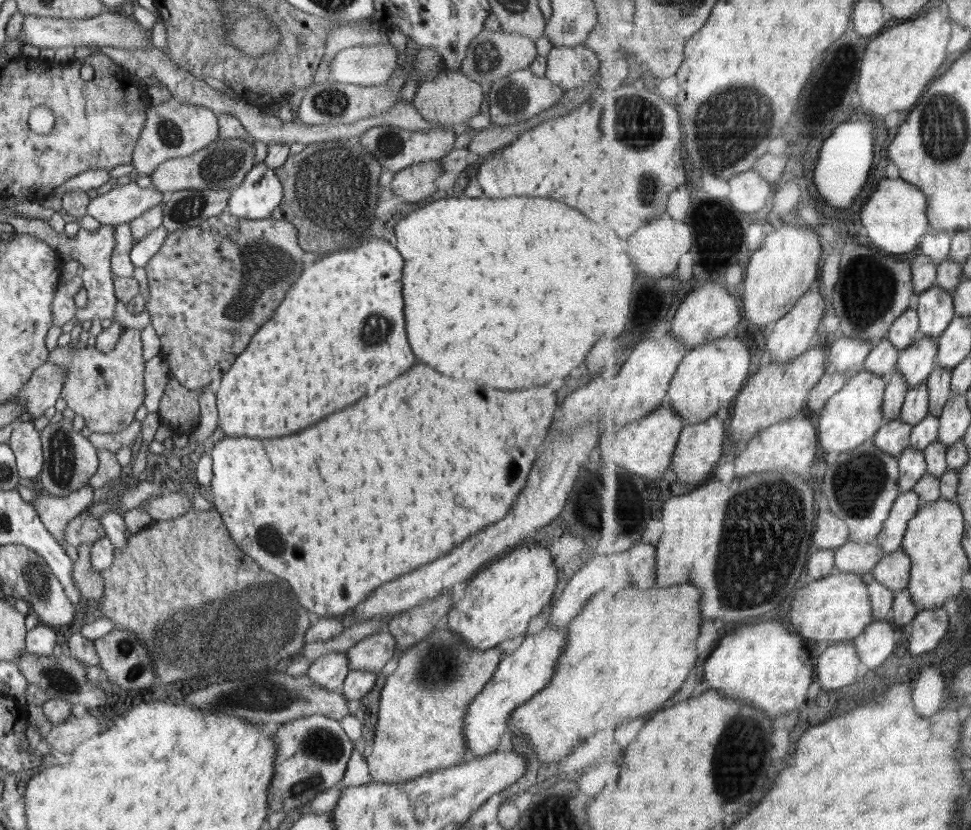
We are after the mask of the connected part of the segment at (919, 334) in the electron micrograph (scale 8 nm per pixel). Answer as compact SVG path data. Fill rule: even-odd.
M918 307L910 308L891 328L888 336L896 347L904 350L927 337L922 330L921 314Z

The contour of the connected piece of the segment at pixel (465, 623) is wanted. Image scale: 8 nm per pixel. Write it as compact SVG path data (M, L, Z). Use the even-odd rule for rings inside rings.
M532 539L510 550L497 562L493 561L488 568L476 576L475 580L467 584L464 596L453 604L442 623L447 625L451 632L461 636L467 648L476 650L488 650L498 646L504 640L512 640L516 636L525 635L530 620L538 616L540 610L550 603L552 594L556 590L558 571L554 561L556 560L552 553L548 552L548 548L544 550L544 548L532 546Z

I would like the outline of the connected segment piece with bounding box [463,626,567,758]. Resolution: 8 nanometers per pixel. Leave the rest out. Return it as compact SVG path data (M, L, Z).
M547 626L538 634L525 636L525 640L511 656L503 657L492 678L468 705L463 718L463 737L469 757L486 756L497 750L502 734L510 729L507 723L509 714L551 681L566 641L566 628Z

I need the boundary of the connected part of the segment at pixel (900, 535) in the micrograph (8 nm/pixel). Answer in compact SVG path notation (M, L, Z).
M916 489L903 492L877 543L887 553L904 550L910 524L927 504L929 502Z

